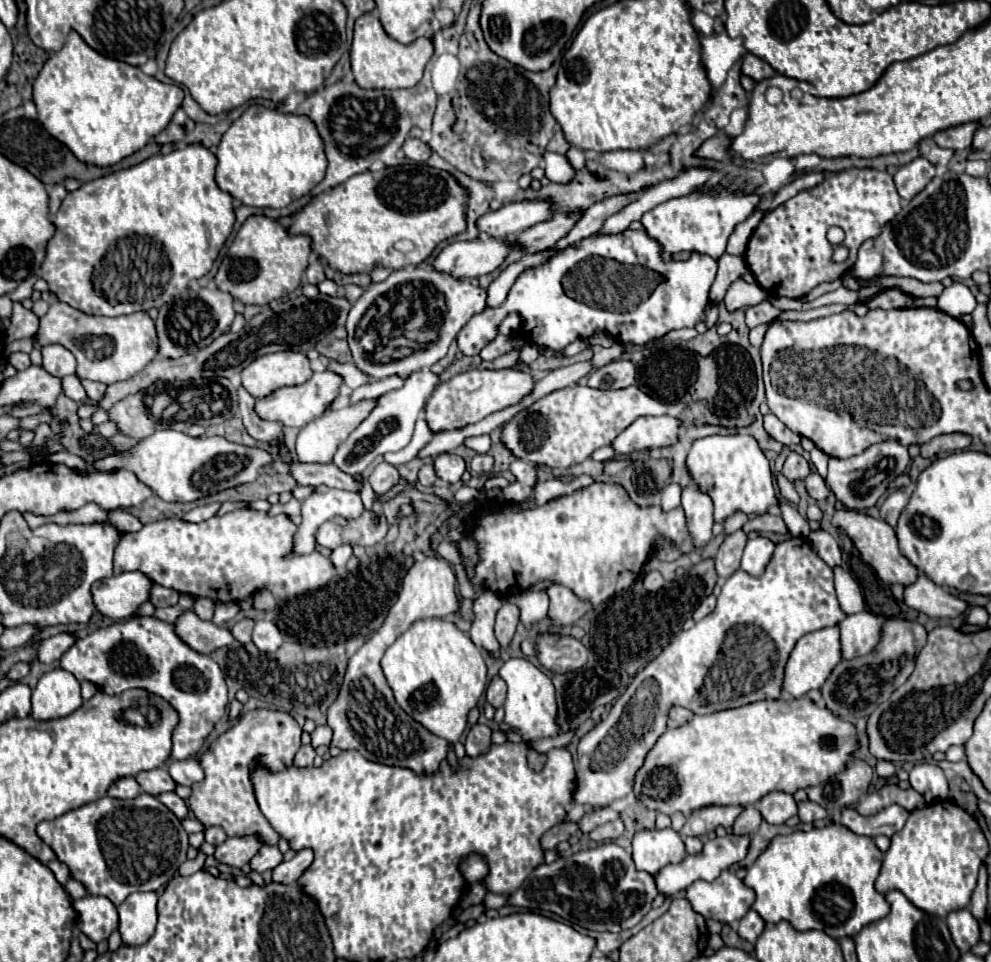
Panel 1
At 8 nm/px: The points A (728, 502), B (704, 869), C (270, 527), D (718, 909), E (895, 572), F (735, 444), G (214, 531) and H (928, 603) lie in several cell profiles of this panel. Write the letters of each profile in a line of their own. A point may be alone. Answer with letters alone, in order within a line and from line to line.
A F
B
C G
D
E
H

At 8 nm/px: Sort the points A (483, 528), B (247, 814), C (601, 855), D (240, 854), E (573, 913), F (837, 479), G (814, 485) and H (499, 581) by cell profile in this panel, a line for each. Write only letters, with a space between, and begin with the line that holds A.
A H
B
C E
D
F
G

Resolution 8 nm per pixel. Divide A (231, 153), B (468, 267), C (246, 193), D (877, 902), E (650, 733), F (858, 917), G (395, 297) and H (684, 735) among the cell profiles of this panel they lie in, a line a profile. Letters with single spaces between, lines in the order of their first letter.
A C
B
D F
E
G
H

